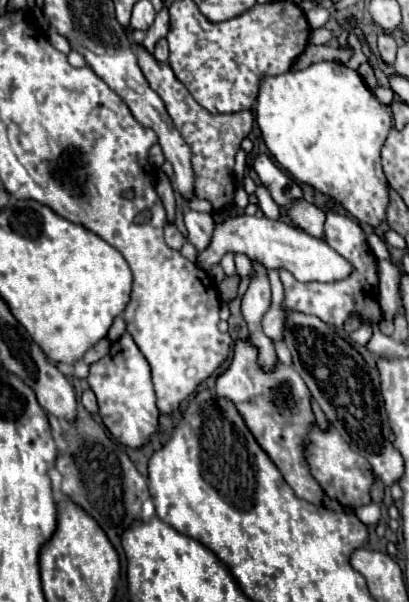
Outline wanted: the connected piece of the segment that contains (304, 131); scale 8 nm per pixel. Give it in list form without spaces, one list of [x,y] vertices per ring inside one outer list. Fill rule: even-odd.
[[[316,62],[304,70],[262,76],[254,110],[268,150],[292,178],[310,184],[334,202],[342,204],[360,222],[378,226],[384,220],[388,180],[380,166],[380,148],[392,128],[392,116],[388,108],[374,98],[356,70],[350,70],[340,62]]]

